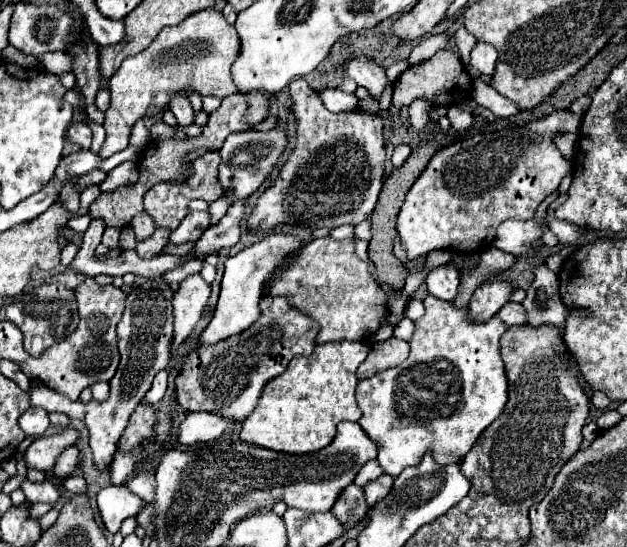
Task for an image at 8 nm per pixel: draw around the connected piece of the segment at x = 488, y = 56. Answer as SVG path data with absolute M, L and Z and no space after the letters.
M477 42L477 46L471 50L471 66L479 70L483 78L491 78L491 74L495 72L495 64L497 64L497 50L491 44Z

